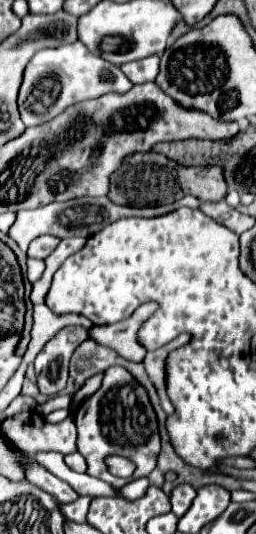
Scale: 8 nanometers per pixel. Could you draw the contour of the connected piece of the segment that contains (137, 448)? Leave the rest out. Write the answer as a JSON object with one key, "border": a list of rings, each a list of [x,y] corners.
{"border":[[[110,367],[104,371],[102,387],[76,407],[74,421],[78,427],[78,453],[88,463],[88,475],[120,489],[130,483],[130,479],[116,479],[114,475],[108,475],[108,469],[104,467],[104,459],[108,455],[124,455],[136,463],[132,481],[148,477],[148,473],[156,467],[156,457],[160,453],[158,419],[146,389],[124,367]]]}

